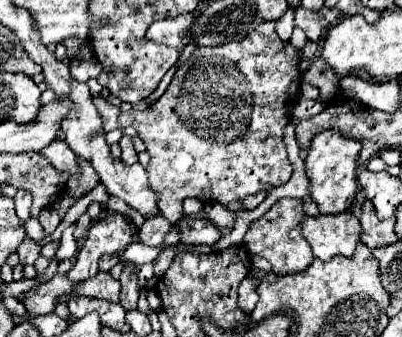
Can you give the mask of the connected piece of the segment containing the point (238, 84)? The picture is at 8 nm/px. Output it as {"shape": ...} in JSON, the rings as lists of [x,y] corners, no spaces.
{"shape":[[[264,21],[262,25],[258,25],[252,33],[248,33],[248,37],[244,37],[242,41],[230,41],[226,45],[218,45],[218,47],[196,47],[194,53],[178,67],[170,87],[166,89],[166,93],[148,109],[144,111],[128,111],[128,113],[122,113],[118,107],[114,107],[112,103],[108,103],[104,97],[92,97],[100,117],[102,117],[102,127],[104,131],[112,131],[112,129],[124,129],[128,125],[136,127],[138,135],[142,137],[142,141],[146,143],[146,151],[150,153],[150,165],[148,165],[148,175],[150,175],[150,185],[152,189],[158,193],[158,207],[162,209],[162,215],[170,221],[170,223],[176,223],[180,217],[182,217],[182,201],[186,197],[196,197],[200,201],[218,201],[218,203],[230,203],[230,201],[240,201],[244,199],[246,195],[254,195],[258,193],[260,189],[270,189],[270,187],[276,187],[276,185],[284,185],[290,177],[292,177],[292,165],[288,161],[288,155],[286,155],[286,147],[282,143],[282,131],[284,127],[290,123],[292,119],[292,109],[294,109],[294,101],[296,101],[296,95],[300,95],[300,51],[296,47],[292,47],[288,41],[284,43],[276,29],[274,29],[274,23],[272,21]]]}

